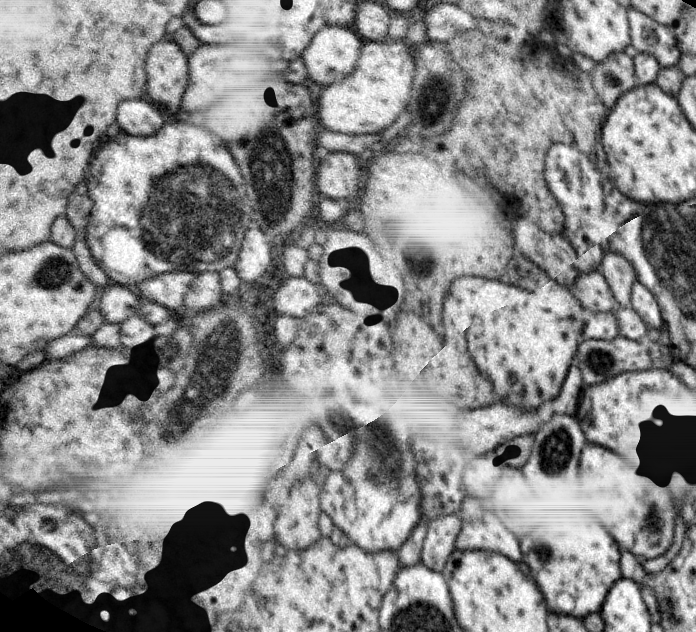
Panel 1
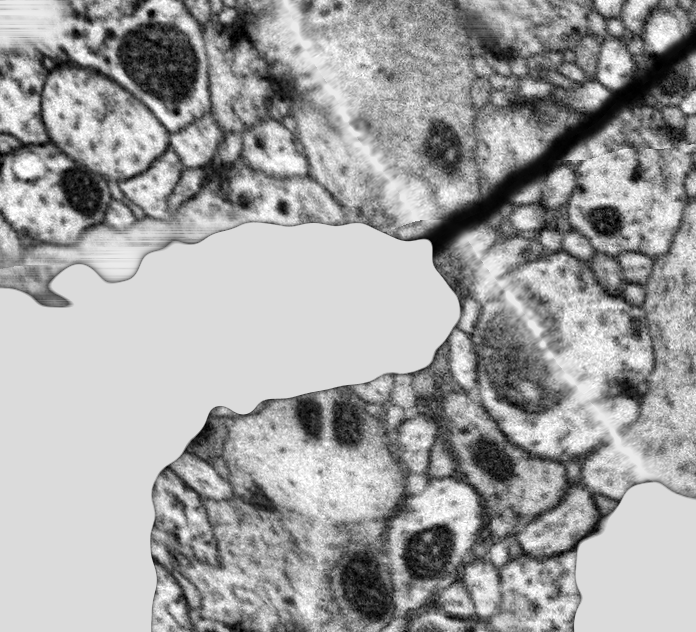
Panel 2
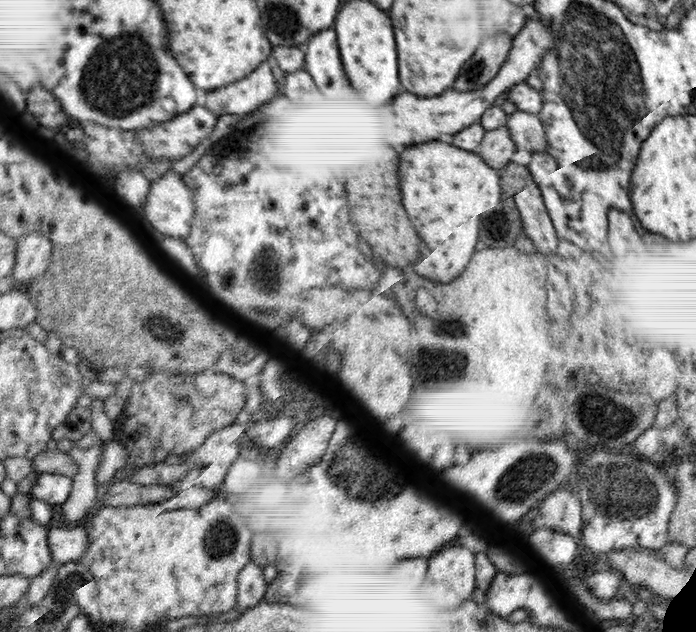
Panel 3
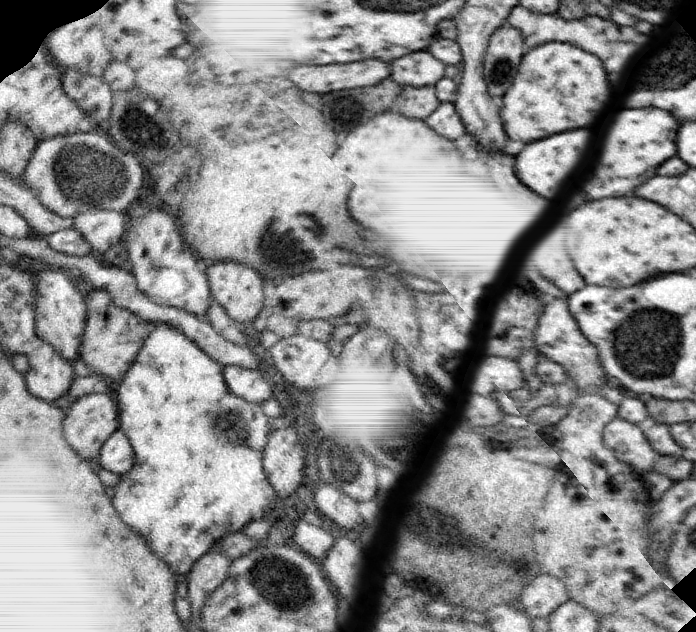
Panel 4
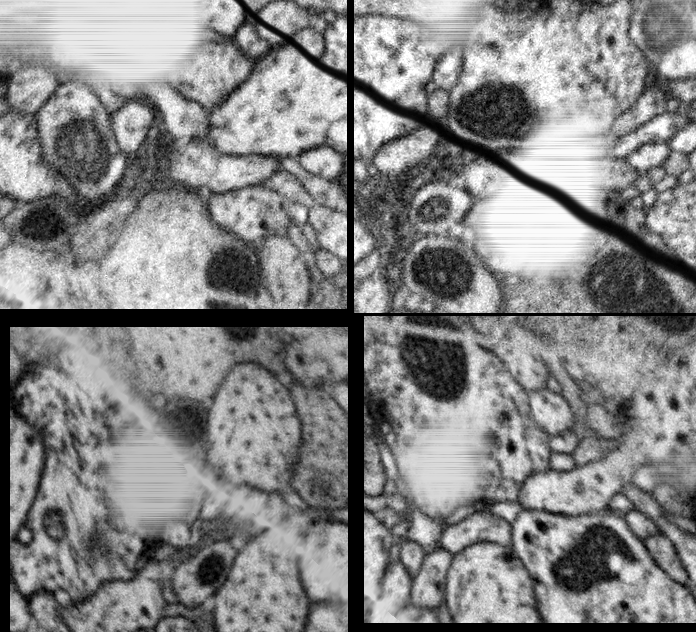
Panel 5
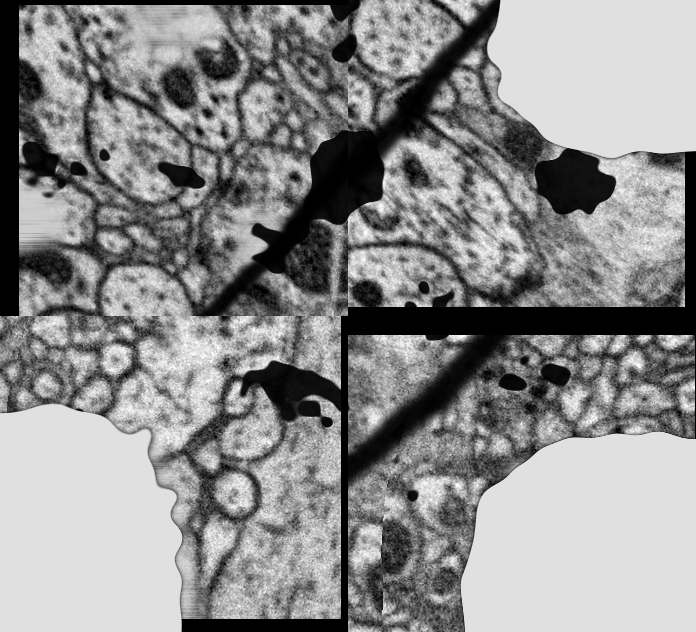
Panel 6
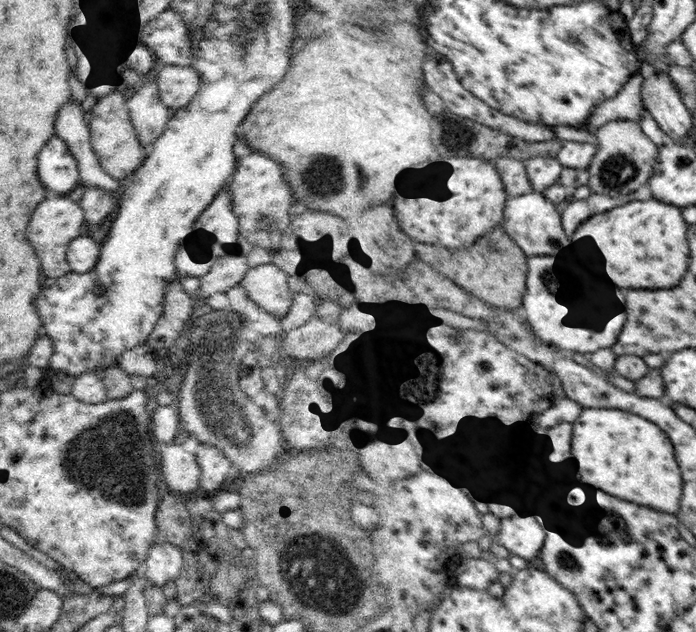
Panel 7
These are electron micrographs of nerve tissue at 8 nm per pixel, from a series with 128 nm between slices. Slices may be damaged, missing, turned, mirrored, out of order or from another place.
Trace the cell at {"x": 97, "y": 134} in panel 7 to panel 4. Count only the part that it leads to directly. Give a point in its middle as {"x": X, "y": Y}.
{"x": 109, "y": 339}

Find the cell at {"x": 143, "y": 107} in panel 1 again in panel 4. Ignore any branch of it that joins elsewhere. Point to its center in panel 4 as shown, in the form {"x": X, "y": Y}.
{"x": 114, "y": 457}

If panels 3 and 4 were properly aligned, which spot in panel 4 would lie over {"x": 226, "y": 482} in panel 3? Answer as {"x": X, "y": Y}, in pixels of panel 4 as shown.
{"x": 316, "y": 552}

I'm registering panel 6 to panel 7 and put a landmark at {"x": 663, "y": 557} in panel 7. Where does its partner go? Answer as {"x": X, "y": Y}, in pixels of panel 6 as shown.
{"x": 123, "y": 45}

